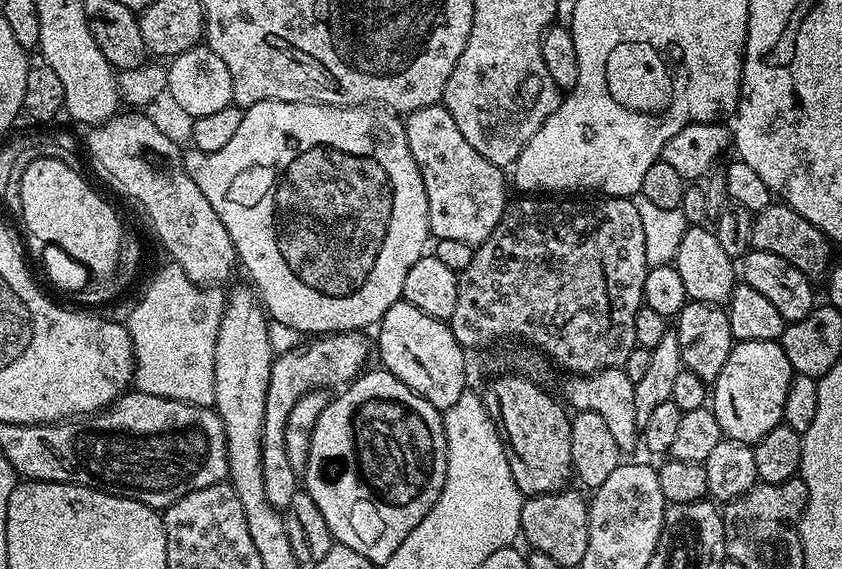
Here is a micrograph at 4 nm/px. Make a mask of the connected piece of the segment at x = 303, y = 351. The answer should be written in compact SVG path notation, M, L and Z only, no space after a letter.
M360 330L320 334L309 339L312 340L309 344L301 342L294 350L281 352L273 359L270 386L266 390L266 418L262 420L262 486L266 486L266 498L274 507L287 508L290 498L298 491L298 469L284 437L298 398L317 390L339 389L361 375L368 348L370 352L369 337L367 340L364 336L367 335Z

